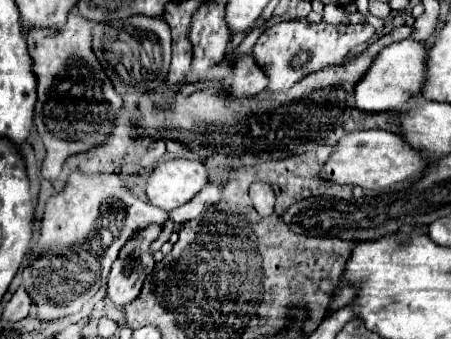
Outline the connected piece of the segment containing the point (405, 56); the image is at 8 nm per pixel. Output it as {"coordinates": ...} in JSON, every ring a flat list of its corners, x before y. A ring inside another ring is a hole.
{"coordinates":[[404,39,382,49,382,53,378,53,372,67,368,69,368,73,356,85,356,107,370,113,394,111,408,99,420,95,426,83,426,57,426,45,414,39]]}

